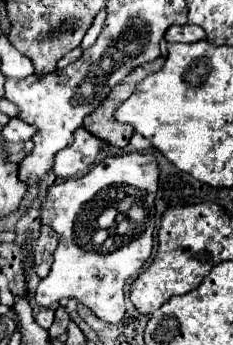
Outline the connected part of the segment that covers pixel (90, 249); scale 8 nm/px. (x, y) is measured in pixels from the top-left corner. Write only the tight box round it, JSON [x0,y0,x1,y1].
[34,152,160,324]

